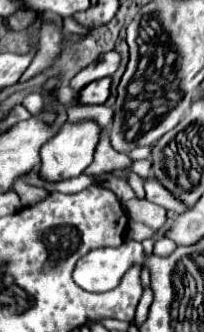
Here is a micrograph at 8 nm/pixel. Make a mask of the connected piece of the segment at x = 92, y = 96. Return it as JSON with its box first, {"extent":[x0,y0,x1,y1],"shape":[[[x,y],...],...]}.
{"extent":[77,78,111,106],"shape":[[[111,78],[91,82],[77,94],[77,102],[83,104],[83,106],[105,104],[105,100],[109,98],[109,86],[111,86]]]}

